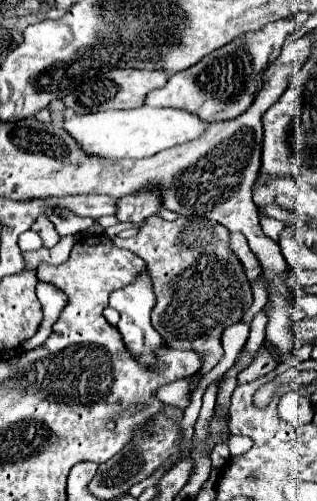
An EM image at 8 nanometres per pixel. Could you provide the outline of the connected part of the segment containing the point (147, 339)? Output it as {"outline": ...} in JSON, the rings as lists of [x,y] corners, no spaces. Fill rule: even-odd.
{"outline":[[[143,271],[139,275],[139,279],[123,289],[115,289],[109,297],[109,307],[117,309],[121,313],[121,319],[117,323],[117,329],[123,337],[123,343],[127,347],[127,351],[145,367],[155,367],[159,363],[159,357],[157,357],[157,351],[163,347],[163,339],[159,337],[159,333],[153,329],[151,325],[151,309],[155,305],[155,295],[153,295],[153,289],[151,289],[151,279],[147,275],[147,271]]]}

